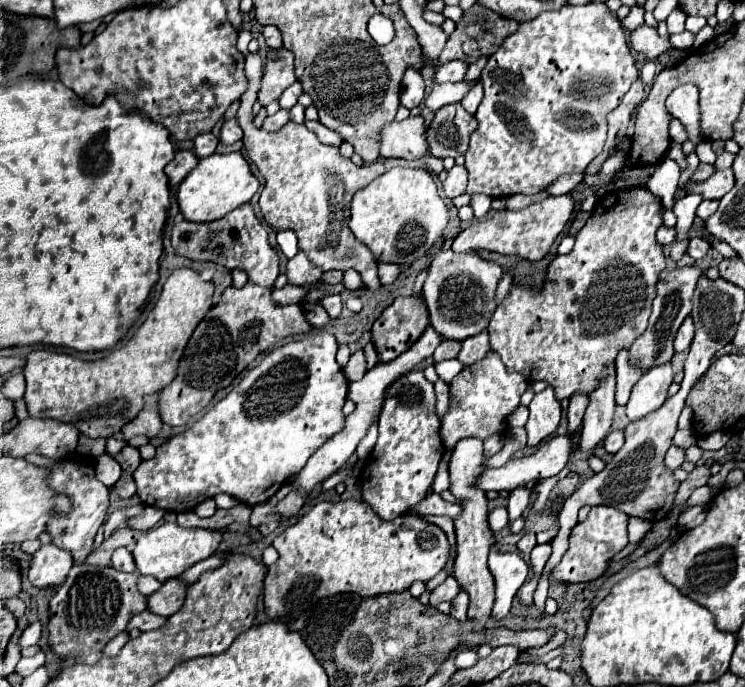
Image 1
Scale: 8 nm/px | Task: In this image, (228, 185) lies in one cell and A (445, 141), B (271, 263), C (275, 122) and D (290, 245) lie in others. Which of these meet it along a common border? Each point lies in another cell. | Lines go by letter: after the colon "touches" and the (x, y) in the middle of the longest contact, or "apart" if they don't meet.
A: apart
B: touches (214, 220)
C: apart
D: apart

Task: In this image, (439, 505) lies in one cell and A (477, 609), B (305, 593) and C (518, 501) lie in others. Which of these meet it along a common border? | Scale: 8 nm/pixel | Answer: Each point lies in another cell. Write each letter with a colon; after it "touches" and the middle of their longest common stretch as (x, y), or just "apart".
A: touches (460, 510)
B: touches (414, 513)
C: apart

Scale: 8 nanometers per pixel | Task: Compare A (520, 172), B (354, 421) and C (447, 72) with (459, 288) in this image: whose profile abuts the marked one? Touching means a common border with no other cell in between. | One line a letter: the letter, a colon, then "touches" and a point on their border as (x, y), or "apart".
A: apart
B: touches (437, 331)
C: apart

